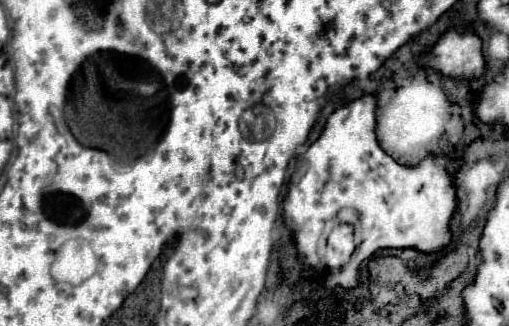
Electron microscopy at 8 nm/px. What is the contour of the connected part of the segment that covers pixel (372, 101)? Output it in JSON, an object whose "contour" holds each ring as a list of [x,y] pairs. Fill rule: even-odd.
{"contour":[[[364,96],[360,100],[340,106],[326,122],[322,136],[306,150],[304,162],[290,178],[290,192],[284,200],[286,226],[292,230],[302,260],[314,270],[326,274],[326,282],[338,282],[338,286],[354,288],[360,264],[370,260],[380,248],[416,248],[422,252],[436,252],[450,244],[448,222],[456,210],[456,190],[452,174],[458,162],[448,158],[428,156],[418,166],[400,166],[380,150],[374,134],[376,98]],[[346,212],[354,214],[354,222],[348,222]]]}

